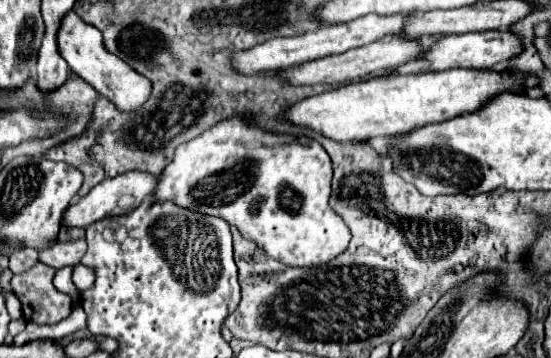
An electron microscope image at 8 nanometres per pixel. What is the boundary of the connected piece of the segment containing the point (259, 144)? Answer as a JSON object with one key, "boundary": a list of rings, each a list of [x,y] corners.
{"boundary":[[[236,116],[232,120],[224,120],[224,122],[216,124],[214,128],[202,132],[194,140],[190,140],[190,142],[186,142],[186,144],[182,144],[182,146],[176,148],[174,160],[164,168],[164,172],[158,178],[158,186],[154,190],[154,202],[166,202],[168,200],[168,202],[174,202],[176,206],[182,206],[182,208],[188,208],[188,210],[194,210],[194,212],[200,212],[200,214],[220,216],[230,226],[236,226],[244,238],[256,242],[268,256],[280,260],[284,264],[290,264],[290,266],[318,266],[318,264],[330,262],[332,258],[336,258],[338,254],[342,254],[348,248],[348,242],[350,242],[350,230],[348,230],[348,226],[340,220],[338,214],[334,214],[334,210],[328,204],[330,180],[332,180],[332,162],[330,162],[330,156],[324,152],[324,148],[316,140],[310,140],[306,136],[294,138],[290,134],[270,134],[270,132],[258,130],[254,126],[248,126],[244,120],[240,120]]]}

